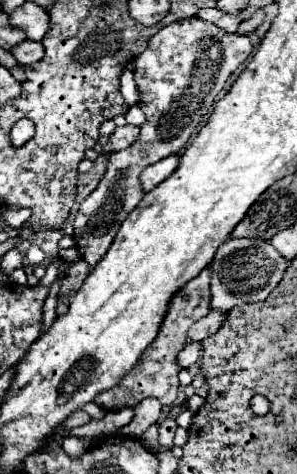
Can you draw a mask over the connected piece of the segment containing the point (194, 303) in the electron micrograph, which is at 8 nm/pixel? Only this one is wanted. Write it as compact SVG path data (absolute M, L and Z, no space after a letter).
M204 269L198 277L194 277L180 291L174 293L174 297L170 299L168 311L164 315L164 321L160 325L160 331L158 331L156 339L152 341L152 345L140 357L140 363L136 367L132 367L132 371L128 371L116 387L102 391L94 399L94 403L104 409L118 411L126 405L134 407L136 403L140 403L146 397L154 397L162 405L170 405L178 393L178 373L182 369L178 365L178 353L182 351L182 347L186 343L186 335L188 335L188 329L192 327L192 323L196 323L198 319L208 315L208 311L210 311L210 269Z

